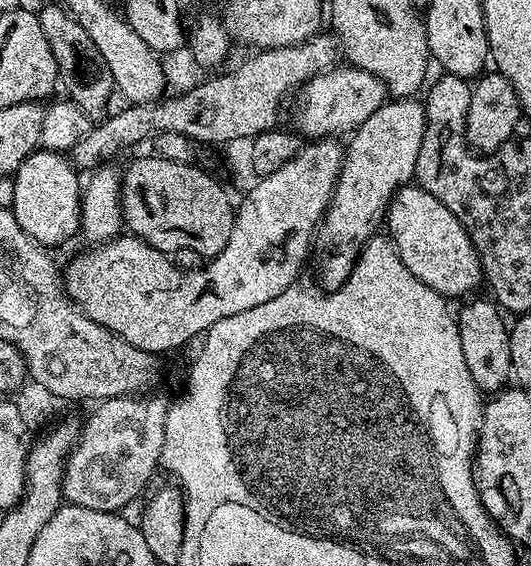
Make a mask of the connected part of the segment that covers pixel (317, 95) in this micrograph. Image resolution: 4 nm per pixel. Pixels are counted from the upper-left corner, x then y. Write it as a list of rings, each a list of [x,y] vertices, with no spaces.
[[[342,65],[319,73],[308,80],[299,92],[299,132],[308,139],[331,138],[340,133],[353,132],[383,106],[389,98],[389,91],[379,78],[358,67]]]

